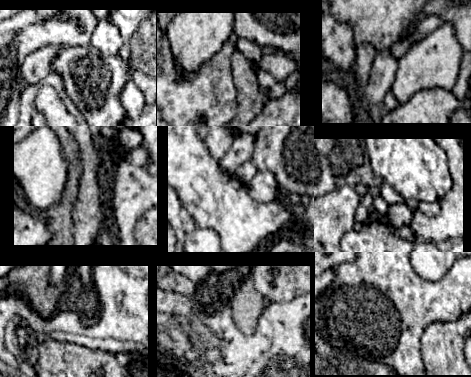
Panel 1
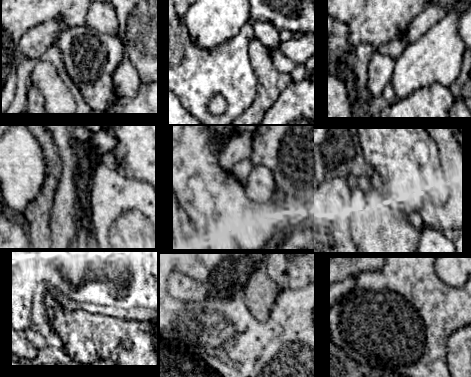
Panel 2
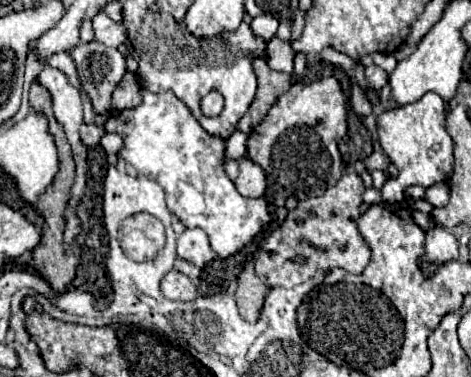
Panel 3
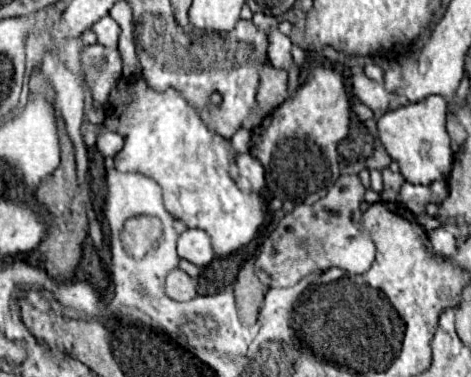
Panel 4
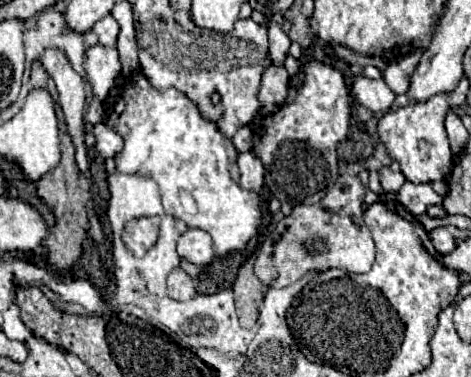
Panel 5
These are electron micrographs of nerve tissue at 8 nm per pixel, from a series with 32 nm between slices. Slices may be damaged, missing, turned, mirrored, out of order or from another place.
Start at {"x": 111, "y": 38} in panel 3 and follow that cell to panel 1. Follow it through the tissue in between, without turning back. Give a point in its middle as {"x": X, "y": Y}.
{"x": 106, "y": 38}

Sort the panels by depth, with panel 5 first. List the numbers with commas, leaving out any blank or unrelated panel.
5, 4, 3, 2, 1

